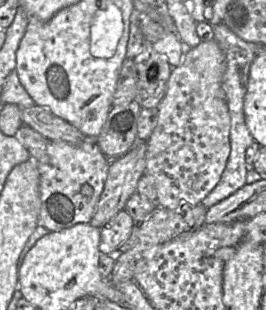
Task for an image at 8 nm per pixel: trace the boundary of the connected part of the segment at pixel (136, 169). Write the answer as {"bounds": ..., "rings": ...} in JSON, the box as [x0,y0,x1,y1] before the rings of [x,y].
{"bounds":[89,141,146,228],"rings":[[[137,141],[128,153],[111,160],[104,190],[89,222],[92,226],[102,228],[118,212],[125,211],[128,199],[136,193],[138,182],[144,175],[146,151],[146,141]]]}

